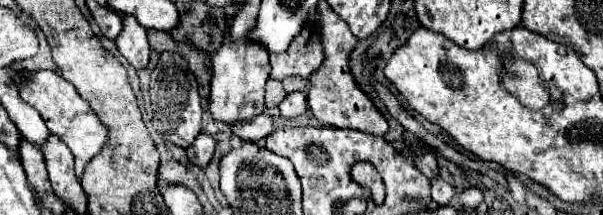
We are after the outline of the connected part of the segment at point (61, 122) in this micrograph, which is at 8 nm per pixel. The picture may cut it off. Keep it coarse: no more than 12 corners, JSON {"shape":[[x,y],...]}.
{"shape":[[55,71],[19,87],[71,149],[75,175],[107,147],[107,127]]}

